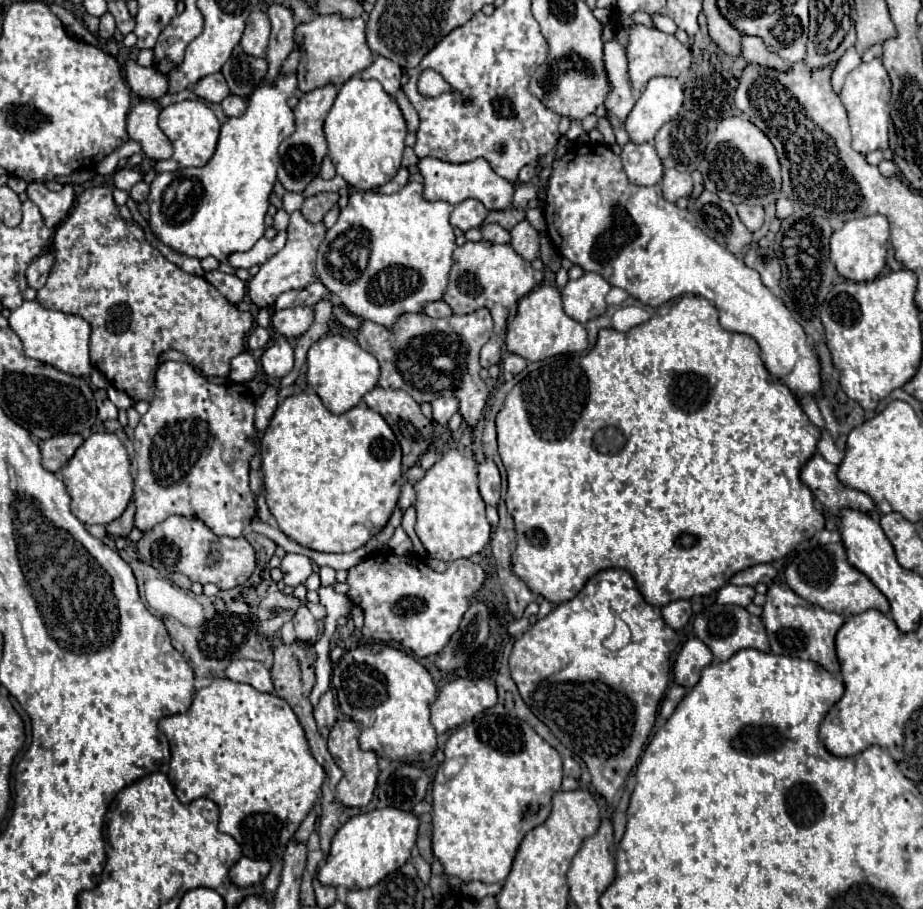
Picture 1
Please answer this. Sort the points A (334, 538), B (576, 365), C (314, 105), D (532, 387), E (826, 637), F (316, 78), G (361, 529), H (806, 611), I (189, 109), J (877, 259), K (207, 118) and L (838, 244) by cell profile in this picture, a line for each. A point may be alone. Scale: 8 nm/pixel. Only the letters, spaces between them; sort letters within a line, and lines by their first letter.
A G
B D
C
E H
F
I K
J L

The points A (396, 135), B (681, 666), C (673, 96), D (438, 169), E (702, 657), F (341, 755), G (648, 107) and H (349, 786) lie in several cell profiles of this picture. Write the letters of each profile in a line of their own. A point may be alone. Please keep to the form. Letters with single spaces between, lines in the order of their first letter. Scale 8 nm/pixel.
A
B E
C G
D
F H

